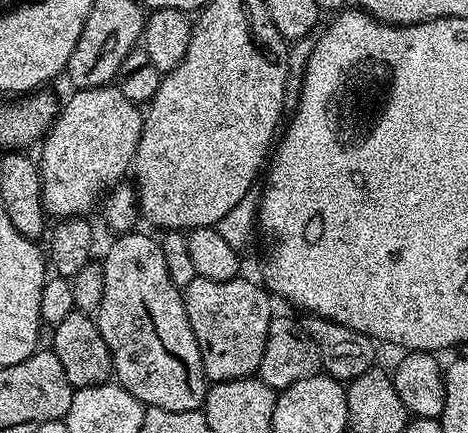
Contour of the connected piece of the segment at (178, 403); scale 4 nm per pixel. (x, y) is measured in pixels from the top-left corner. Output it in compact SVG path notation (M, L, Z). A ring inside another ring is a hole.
M126 231L106 249L106 258L100 261L104 271L104 299L96 314L98 330L108 343L110 358L114 364L113 376L117 384L128 390L143 406L164 411L201 410L206 400L208 378L202 369L200 347L192 327L188 323L183 290L177 289L168 279L168 267L164 264L164 251L159 238L149 237L139 231Z

